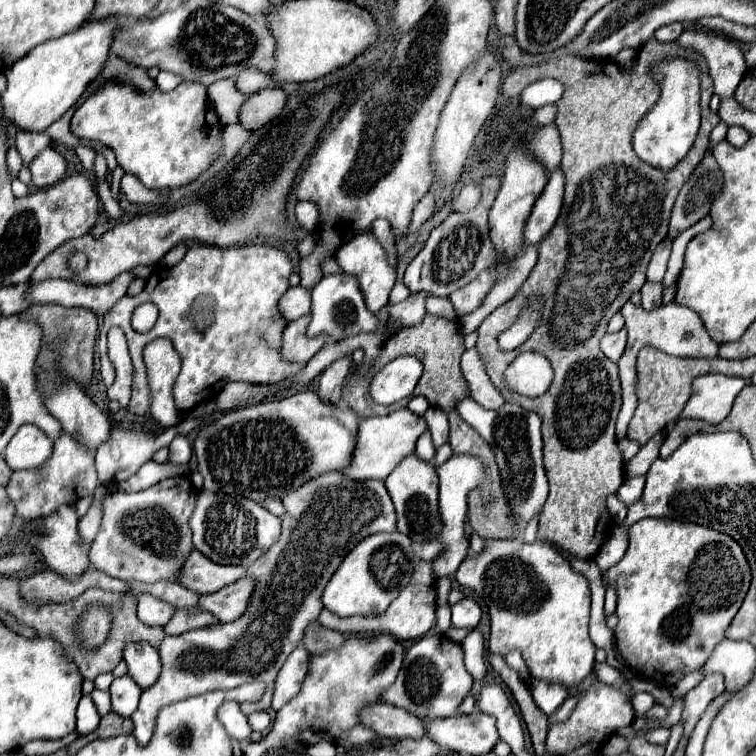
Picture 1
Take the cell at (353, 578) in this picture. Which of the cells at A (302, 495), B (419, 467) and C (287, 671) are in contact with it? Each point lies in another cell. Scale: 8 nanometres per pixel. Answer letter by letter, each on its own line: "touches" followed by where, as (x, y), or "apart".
A: touches (344, 558)
B: touches (406, 536)
C: apart

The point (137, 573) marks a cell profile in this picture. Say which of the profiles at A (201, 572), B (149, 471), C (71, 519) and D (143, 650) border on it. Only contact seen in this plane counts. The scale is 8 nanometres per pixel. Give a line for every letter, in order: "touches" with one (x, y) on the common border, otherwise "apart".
A: touches (182, 564)
B: touches (149, 486)
C: touches (87, 556)
D: apart

